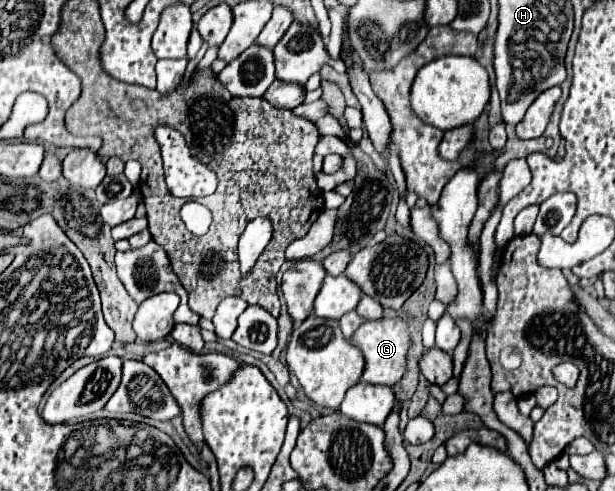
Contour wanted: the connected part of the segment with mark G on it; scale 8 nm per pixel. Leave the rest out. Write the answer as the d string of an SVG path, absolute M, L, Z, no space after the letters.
M382 317L378 321L366 321L356 335L350 339L352 345L360 347L360 351L364 353L366 359L366 367L362 373L364 383L372 383L372 385L388 385L394 387L406 373L406 363L408 363L408 351L410 351L410 331L404 319L400 317Z

